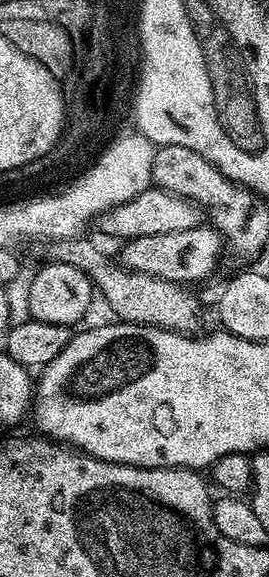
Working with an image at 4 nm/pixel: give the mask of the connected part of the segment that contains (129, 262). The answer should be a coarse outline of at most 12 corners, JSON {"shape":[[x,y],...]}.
{"shape":[[204,225],[121,246],[127,271],[183,285],[206,278],[224,247]]}

